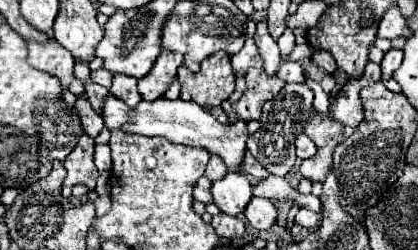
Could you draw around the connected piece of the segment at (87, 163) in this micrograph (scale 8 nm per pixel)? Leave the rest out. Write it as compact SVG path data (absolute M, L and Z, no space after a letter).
M83 134L79 138L75 150L67 156L67 160L65 160L67 176L65 176L63 190L61 190L61 194L65 198L71 196L71 188L75 184L83 184L89 190L95 190L95 182L99 178L99 172L93 164L93 146L95 146L95 140L87 134Z

